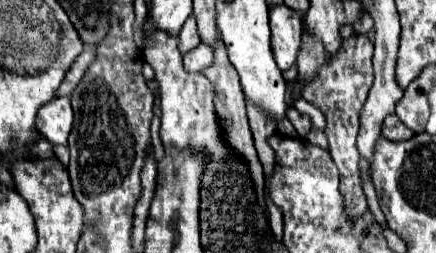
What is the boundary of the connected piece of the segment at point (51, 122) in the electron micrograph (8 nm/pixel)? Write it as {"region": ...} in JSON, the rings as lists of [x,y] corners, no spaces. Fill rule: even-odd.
{"region":[[[55,98],[39,110],[35,126],[51,142],[67,146],[67,138],[73,126],[73,110],[69,98]]]}

